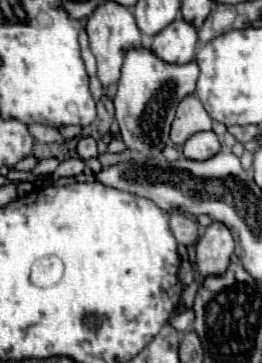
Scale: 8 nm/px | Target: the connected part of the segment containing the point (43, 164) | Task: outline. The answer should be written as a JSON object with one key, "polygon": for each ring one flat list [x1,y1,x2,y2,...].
{"polygon":[[56,157,42,159,42,161,34,167,34,171,32,171,32,173,36,173,36,175,40,175,40,173,54,173,54,171,56,171,56,167,58,167,58,163,60,163,60,159,56,159]]}

